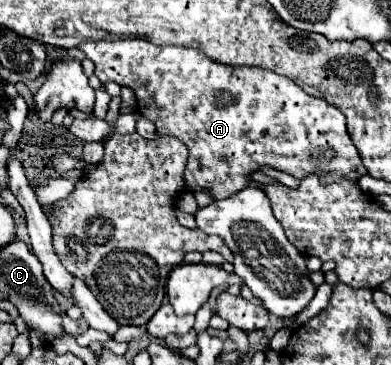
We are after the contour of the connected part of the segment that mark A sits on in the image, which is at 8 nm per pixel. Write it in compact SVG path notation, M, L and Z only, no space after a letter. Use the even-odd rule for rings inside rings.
M141 38L103 42L89 40L81 44L79 50L83 50L85 56L93 60L95 76L103 84L117 82L119 86L127 86L135 92L139 112L157 126L159 134L173 136L185 142L185 146L189 148L189 158L183 180L189 192L203 190L209 192L213 200L229 198L231 194L243 190L251 182L251 174L255 174L263 166L287 172L297 180L303 180L309 174L319 174L319 178L327 184L343 178L357 182L361 176L367 174L359 152L347 134L343 112L323 98L313 98L305 94L293 80L285 76L259 68L225 68L223 64L213 64L213 60L205 60L197 50L181 46L159 48ZM325 148L333 150L333 160L329 164L313 164L313 152Z

